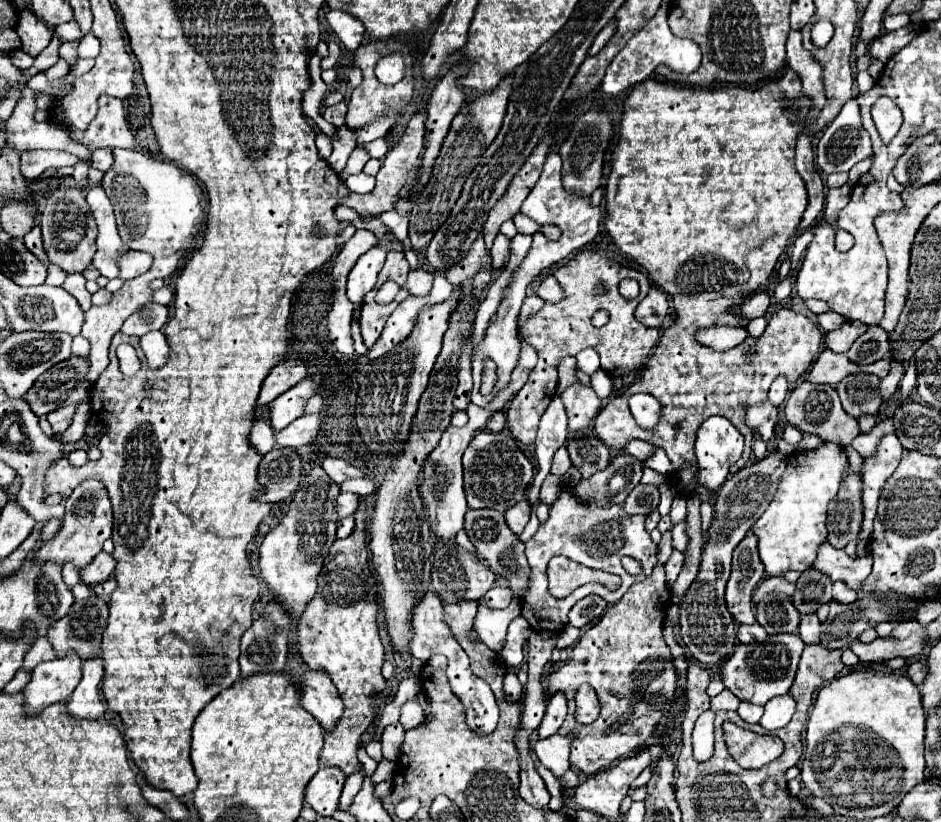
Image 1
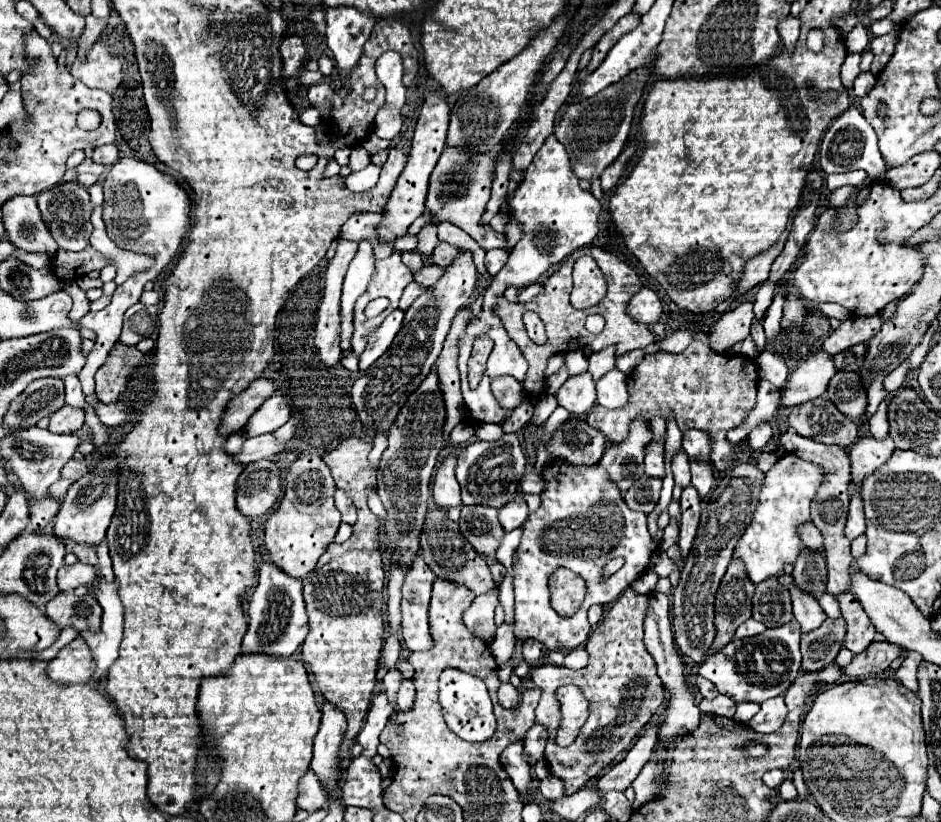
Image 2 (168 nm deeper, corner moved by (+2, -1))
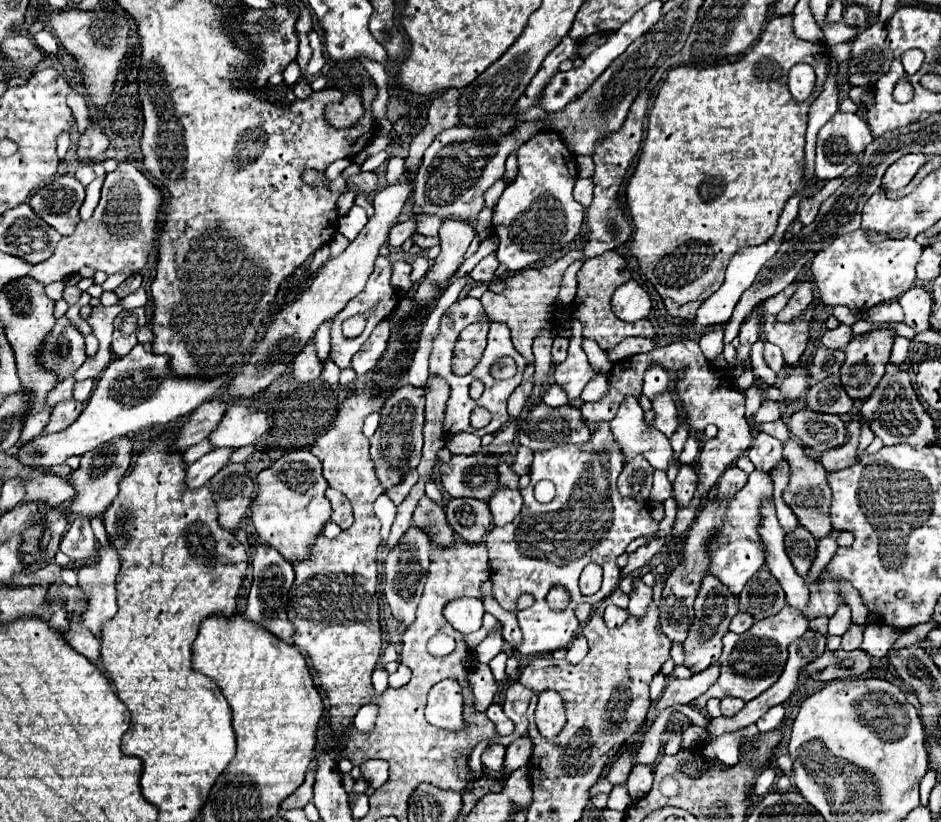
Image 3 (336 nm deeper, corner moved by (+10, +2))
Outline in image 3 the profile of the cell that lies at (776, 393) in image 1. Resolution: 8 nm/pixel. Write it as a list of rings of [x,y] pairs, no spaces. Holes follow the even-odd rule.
[[[765,342],[765,360],[767,360],[767,364],[773,372],[779,372],[785,366],[781,350],[775,344],[769,344],[769,342]]]

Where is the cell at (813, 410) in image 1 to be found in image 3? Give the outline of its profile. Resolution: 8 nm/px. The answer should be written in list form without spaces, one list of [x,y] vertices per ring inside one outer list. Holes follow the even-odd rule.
[[[799,410],[789,418],[791,434],[807,448],[815,452],[825,452],[839,448],[847,442],[847,428],[839,416],[817,414],[809,410]]]

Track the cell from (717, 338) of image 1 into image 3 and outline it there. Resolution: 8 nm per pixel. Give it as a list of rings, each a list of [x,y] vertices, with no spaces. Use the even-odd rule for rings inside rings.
[[[625,338],[621,340],[621,344],[617,344],[611,350],[605,350],[611,362],[621,362],[629,356],[635,356],[639,352],[651,352],[653,348],[657,348],[655,340],[645,340],[645,338]]]

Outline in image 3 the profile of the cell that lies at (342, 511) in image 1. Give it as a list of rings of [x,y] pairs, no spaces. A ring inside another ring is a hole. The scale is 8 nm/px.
[[[327,488],[325,496],[327,496],[327,500],[331,500],[331,506],[333,506],[331,520],[333,520],[341,530],[347,530],[347,528],[353,524],[353,510],[351,510],[349,500],[347,500],[339,490],[333,490],[333,488]]]

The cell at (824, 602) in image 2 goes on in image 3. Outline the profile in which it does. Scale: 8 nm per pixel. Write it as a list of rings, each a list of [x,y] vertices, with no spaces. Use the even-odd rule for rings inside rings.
[[[841,606],[835,616],[829,618],[829,634],[835,634],[835,636],[843,636],[851,626],[851,612],[849,612],[849,606]]]

